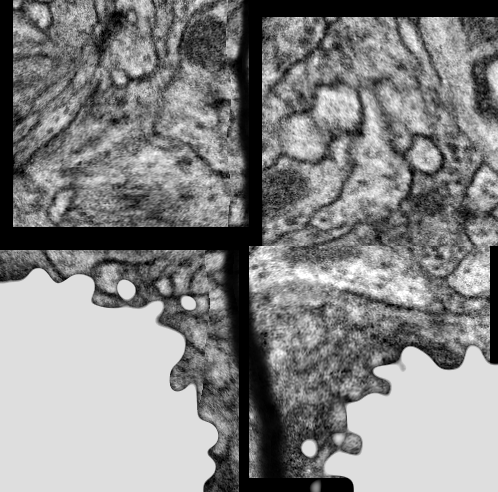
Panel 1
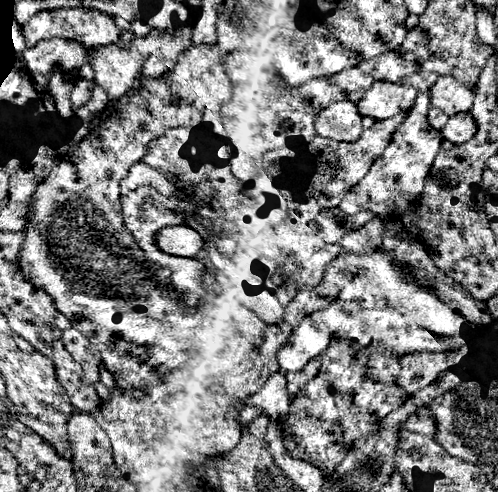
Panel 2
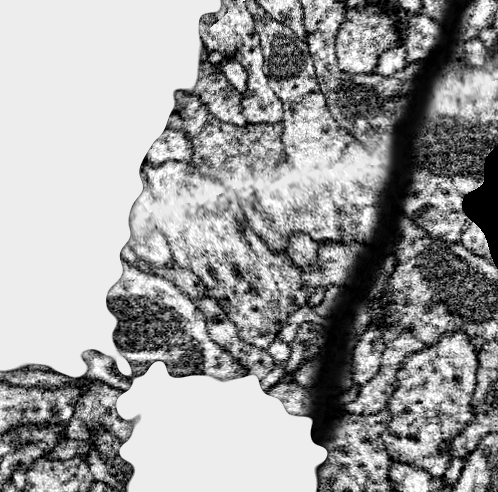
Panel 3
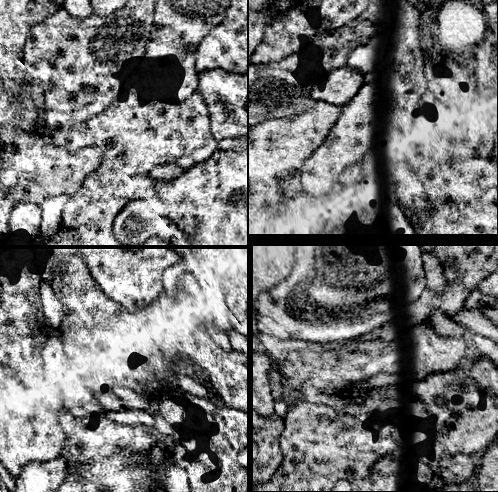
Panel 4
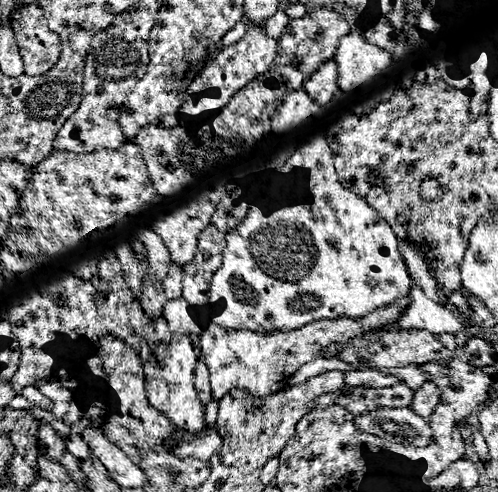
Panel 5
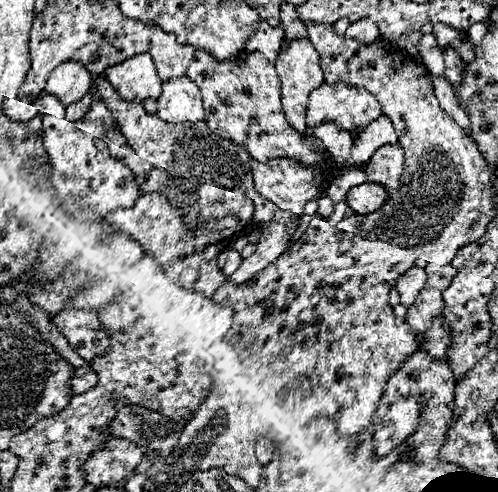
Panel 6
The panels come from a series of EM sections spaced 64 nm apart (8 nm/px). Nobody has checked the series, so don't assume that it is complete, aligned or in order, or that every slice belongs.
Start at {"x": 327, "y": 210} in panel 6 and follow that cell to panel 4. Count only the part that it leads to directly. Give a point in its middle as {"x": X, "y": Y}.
{"x": 163, "y": 172}

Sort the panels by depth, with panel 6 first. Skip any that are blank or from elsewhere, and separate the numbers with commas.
6, 2, 1, 3, 4, 5

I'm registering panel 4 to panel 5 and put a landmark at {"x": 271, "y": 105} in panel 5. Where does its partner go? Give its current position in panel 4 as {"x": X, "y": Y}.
{"x": 357, "y": 43}

